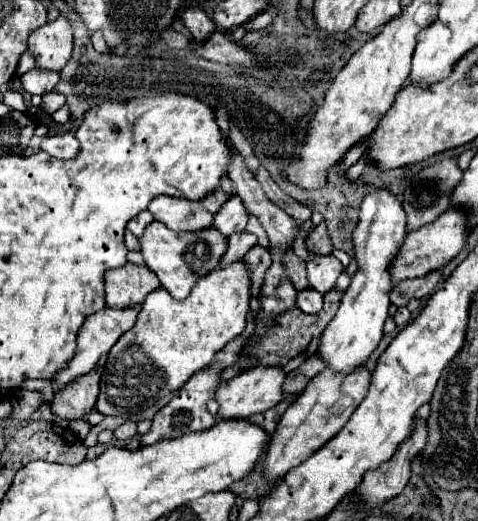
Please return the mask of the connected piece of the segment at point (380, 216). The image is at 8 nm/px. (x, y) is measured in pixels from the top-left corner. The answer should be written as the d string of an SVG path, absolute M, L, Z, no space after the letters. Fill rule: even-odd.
M374 190L364 196L360 204L360 222L354 230L354 250L358 260L358 272L352 276L352 284L346 290L336 316L328 322L320 336L316 356L326 362L326 366L340 374L350 374L360 366L366 366L370 354L382 340L382 326L388 318L392 276L390 264L406 236L406 212L400 200L388 190Z

